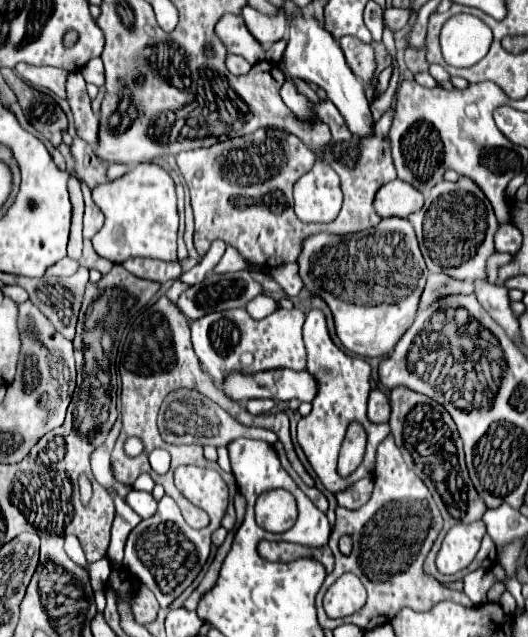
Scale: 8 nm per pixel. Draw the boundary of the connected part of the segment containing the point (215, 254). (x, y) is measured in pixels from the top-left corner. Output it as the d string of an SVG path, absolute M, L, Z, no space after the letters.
M219 239L213 241L213 243L211 243L211 249L207 251L207 255L205 255L195 267L187 271L187 273L182 274L179 277L179 281L189 286L193 286L195 283L201 283L205 276L215 269L215 265L217 265L219 259L223 257L223 253L225 253L225 243L219 241Z

